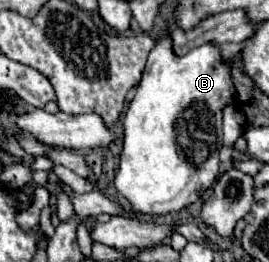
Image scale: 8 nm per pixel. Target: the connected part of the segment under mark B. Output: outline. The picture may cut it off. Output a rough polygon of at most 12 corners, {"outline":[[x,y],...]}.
{"outline":[[156,40],[116,188],[178,212],[220,172],[236,88],[216,42]]}

